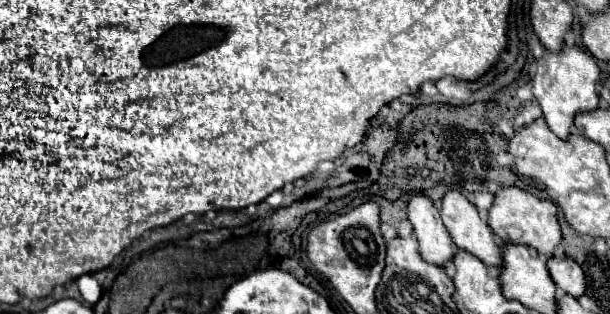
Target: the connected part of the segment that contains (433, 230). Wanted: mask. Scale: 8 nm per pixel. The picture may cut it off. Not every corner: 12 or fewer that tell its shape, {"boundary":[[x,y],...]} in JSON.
{"boundary":[[424,194],[408,202],[408,220],[426,262],[444,266],[454,242]]}

